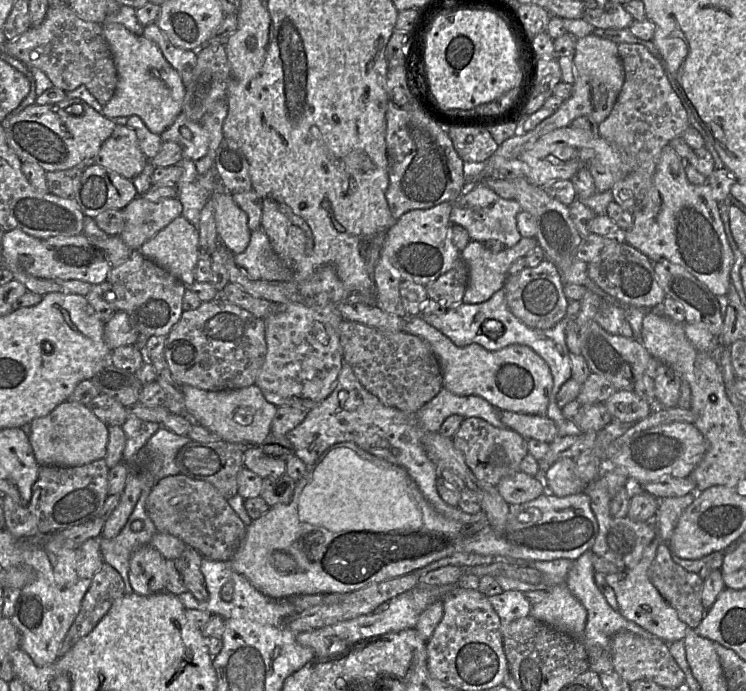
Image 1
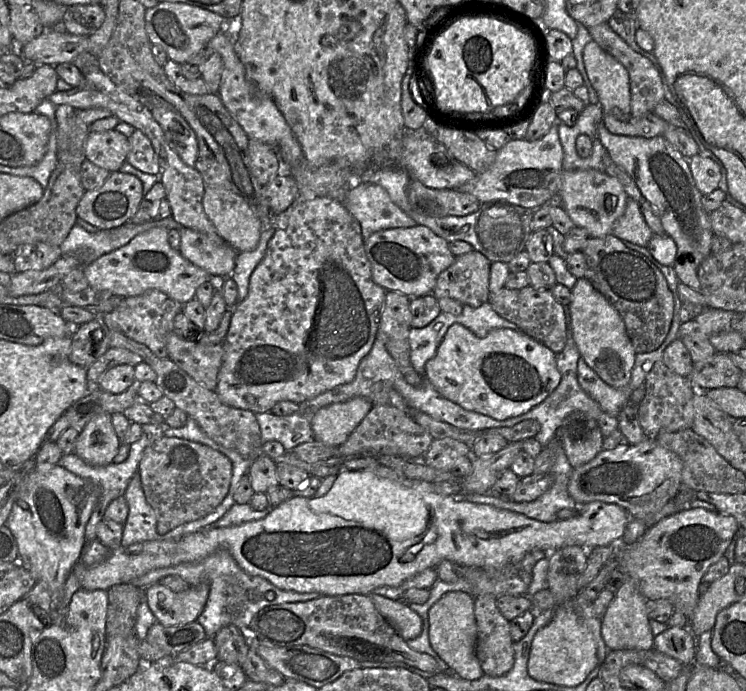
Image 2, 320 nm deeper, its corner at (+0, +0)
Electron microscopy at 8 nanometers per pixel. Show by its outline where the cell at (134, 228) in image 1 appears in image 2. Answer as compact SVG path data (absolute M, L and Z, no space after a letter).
M189 228L179 229L179 253L212 277L230 277L238 252L226 242L216 243L207 235Z

